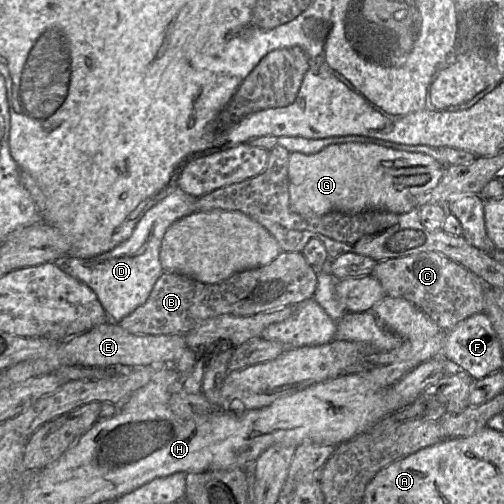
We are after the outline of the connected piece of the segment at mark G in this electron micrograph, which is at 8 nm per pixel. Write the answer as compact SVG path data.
M372 143L332 144L315 154L292 152L288 162L290 204L304 217L334 211L352 215L372 209L404 214L417 209L418 199L437 186L444 171L444 165L426 154Z

